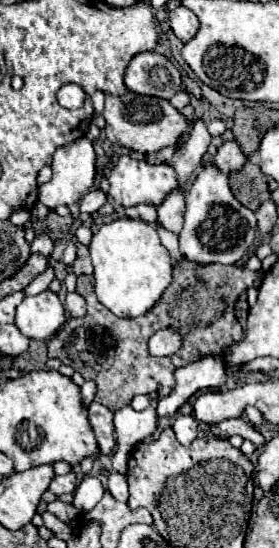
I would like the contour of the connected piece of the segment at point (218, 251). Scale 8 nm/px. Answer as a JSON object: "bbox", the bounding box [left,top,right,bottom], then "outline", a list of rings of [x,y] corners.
{"bbox":[179,162,257,264],"outline":[[[205,162],[185,196],[185,224],[179,232],[181,254],[197,264],[235,264],[253,244],[257,234],[255,214],[241,206],[229,188],[229,174],[217,170],[215,162]]]}

